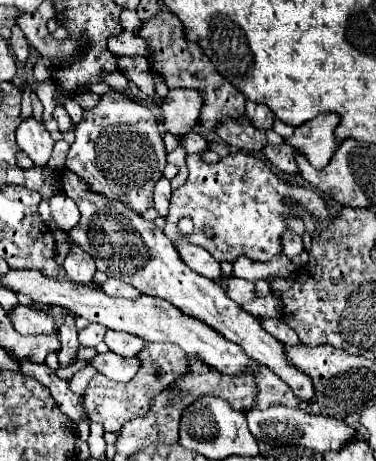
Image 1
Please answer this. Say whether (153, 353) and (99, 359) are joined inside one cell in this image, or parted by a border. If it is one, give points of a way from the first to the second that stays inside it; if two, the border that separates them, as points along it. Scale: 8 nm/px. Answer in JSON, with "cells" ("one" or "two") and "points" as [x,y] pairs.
{"cells":"two","points":[[97,373],[104,374],[104,376],[116,382],[128,383],[136,375],[140,367],[140,361],[136,357]]}

